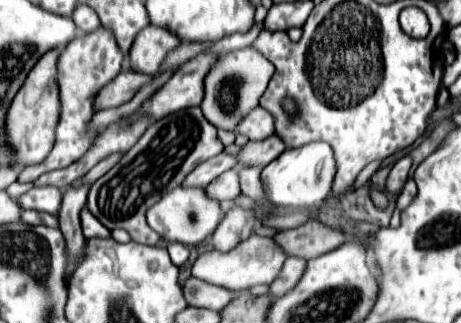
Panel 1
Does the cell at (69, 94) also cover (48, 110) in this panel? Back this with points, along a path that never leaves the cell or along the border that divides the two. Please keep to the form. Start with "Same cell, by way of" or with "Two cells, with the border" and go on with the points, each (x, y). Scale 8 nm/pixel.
Two cells, with the border (38, 164), (42, 163), (51, 154), (55, 144), (55, 129), (56, 124), (59, 122), (60, 111), (57, 81), (57, 63), (60, 50)

